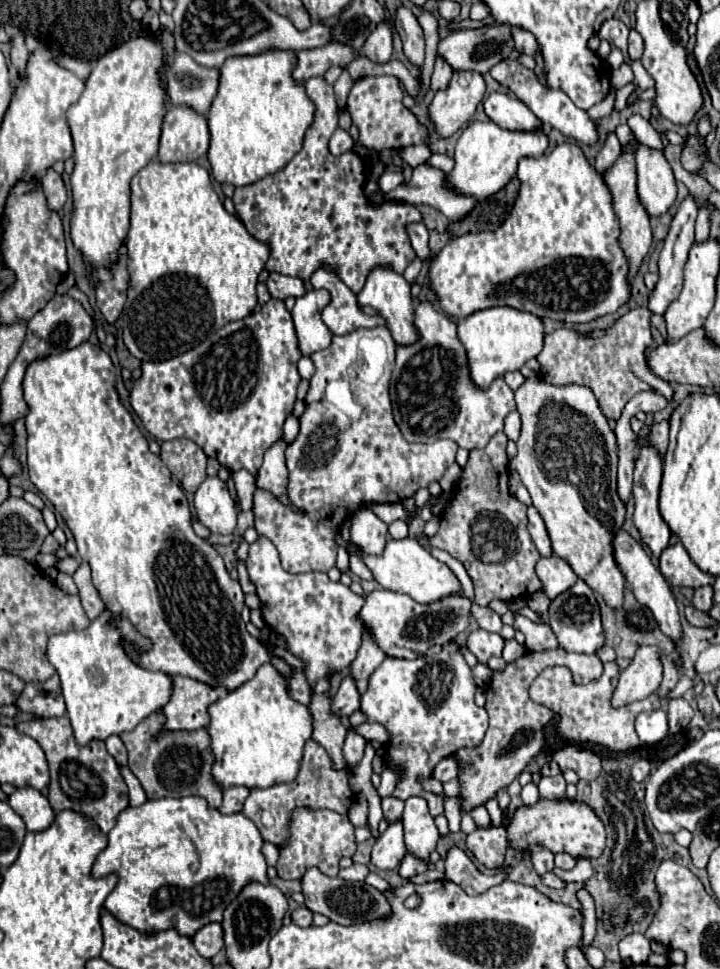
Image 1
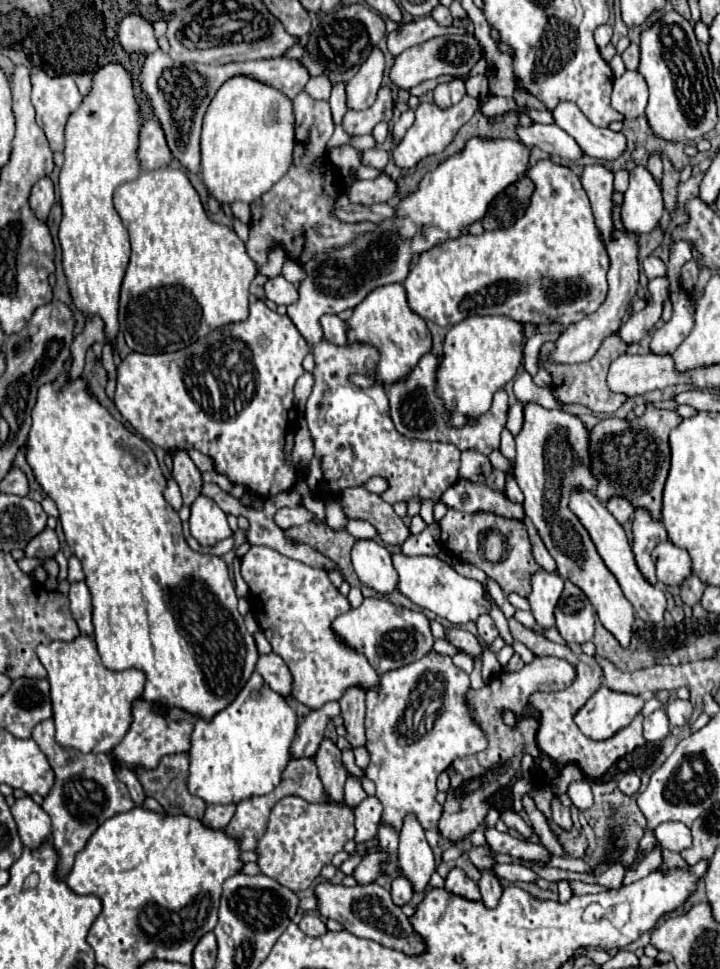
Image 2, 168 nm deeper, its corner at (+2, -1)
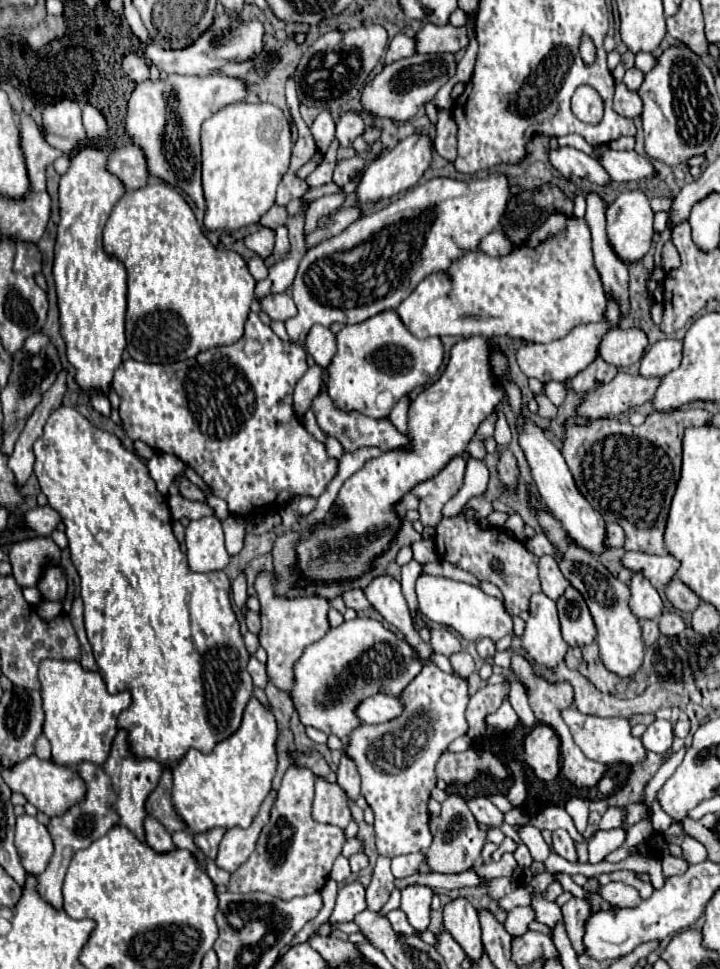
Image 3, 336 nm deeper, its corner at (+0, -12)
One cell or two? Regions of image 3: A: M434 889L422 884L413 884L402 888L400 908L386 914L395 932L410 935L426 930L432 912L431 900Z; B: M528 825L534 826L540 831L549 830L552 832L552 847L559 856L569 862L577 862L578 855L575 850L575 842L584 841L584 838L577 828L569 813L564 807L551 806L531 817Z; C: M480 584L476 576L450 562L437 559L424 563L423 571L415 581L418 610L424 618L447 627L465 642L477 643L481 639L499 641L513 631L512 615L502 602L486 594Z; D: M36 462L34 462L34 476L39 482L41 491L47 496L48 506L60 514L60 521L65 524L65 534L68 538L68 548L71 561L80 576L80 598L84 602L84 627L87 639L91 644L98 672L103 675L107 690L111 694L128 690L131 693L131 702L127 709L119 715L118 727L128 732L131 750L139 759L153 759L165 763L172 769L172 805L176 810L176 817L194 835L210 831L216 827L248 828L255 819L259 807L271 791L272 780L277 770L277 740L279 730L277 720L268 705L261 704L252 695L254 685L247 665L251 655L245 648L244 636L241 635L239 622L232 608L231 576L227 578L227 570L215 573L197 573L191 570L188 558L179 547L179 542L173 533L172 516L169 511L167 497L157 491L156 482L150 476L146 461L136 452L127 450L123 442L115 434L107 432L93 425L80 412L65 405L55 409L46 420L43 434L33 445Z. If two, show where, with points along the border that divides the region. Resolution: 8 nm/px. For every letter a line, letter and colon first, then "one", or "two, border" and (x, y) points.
A: two, border (400, 907), (407, 918), (407, 922), (416, 932)
B: two, border (552, 832), (557, 828), (563, 828), (575, 841)
C: two, border (422, 573), (449, 577), (479, 587)
D: two, border (252, 695), (244, 707), (240, 724), (225, 739), (206, 753), (191, 747), (171, 768)

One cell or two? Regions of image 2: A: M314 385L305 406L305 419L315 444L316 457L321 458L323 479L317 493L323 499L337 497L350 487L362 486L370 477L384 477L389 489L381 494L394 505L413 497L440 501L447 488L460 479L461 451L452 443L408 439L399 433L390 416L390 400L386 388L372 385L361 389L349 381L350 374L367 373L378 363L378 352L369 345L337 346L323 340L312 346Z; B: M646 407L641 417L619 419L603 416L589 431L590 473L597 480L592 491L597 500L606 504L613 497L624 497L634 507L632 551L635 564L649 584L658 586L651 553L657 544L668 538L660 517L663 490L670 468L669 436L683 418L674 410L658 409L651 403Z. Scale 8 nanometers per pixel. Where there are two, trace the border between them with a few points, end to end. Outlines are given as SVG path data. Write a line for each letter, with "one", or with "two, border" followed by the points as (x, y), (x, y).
A: one
B: two, border (634, 508), (642, 507), (654, 519), (659, 520)

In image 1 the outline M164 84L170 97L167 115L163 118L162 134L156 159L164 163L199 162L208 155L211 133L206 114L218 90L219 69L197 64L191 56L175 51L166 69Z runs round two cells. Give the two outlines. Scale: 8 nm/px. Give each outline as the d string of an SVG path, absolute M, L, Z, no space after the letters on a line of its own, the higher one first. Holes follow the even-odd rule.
M175 51L166 69L164 84L170 105L187 105L206 115L218 90L219 69L197 64L191 56Z
M169 105L163 118L156 159L164 163L199 162L208 155L211 133L206 115L187 105Z

